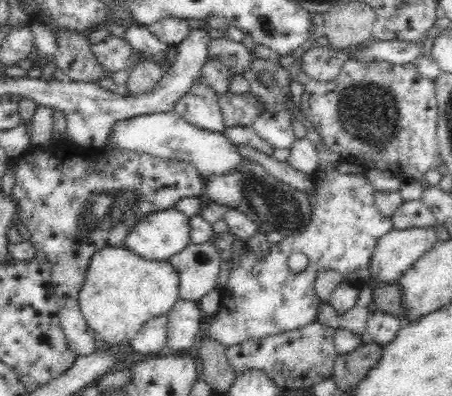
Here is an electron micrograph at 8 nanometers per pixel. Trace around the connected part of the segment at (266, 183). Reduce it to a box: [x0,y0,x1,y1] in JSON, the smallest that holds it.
[203,160,311,237]

